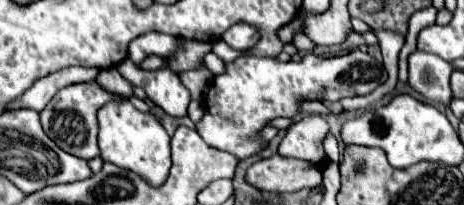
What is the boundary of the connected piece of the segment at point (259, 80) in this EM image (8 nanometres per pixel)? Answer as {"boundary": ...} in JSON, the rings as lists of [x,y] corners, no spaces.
{"boundary":[[[361,50],[333,58],[305,54],[299,62],[277,62],[263,56],[241,56],[235,62],[225,64],[225,72],[215,76],[205,100],[205,116],[197,124],[197,132],[209,146],[231,152],[241,160],[267,146],[267,142],[261,142],[257,138],[257,132],[277,116],[289,118],[297,114],[297,102],[303,100],[303,96],[329,102],[337,102],[343,96],[365,96],[385,82],[383,76],[387,80],[383,64]]]}

